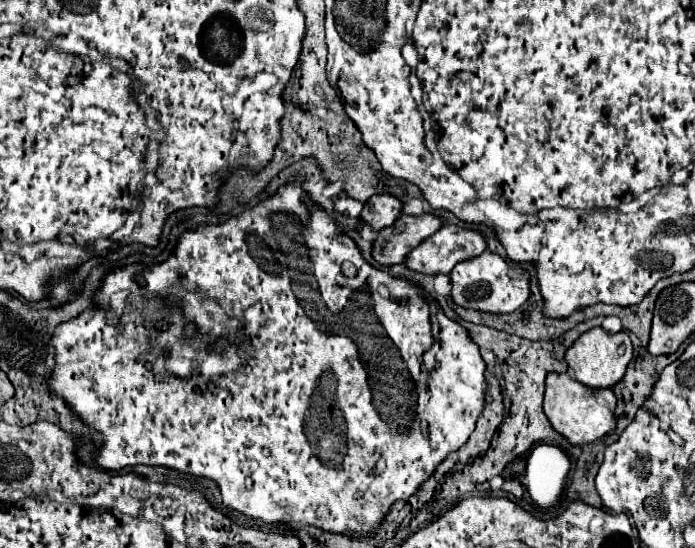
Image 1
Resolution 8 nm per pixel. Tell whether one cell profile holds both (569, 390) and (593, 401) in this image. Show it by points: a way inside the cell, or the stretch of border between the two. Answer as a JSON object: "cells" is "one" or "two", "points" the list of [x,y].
{"cells":"one","points":[[581,393]]}

